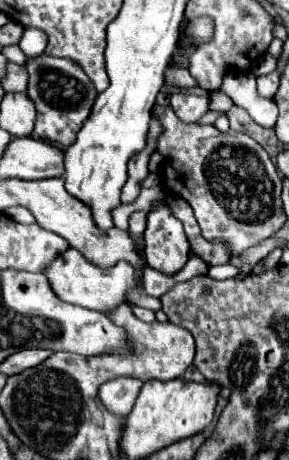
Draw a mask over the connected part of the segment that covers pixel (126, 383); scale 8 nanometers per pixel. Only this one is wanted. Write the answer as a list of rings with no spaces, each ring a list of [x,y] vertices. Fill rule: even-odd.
[[[117,376],[99,388],[99,396],[111,412],[127,416],[139,396],[141,386],[143,382],[133,376]]]

